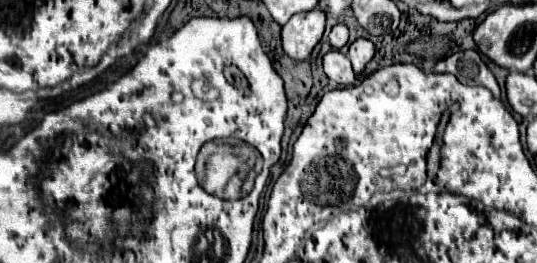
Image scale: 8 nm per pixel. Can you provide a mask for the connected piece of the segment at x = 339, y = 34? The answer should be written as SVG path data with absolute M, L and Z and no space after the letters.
M336 24L332 28L332 32L330 32L330 44L332 44L332 48L340 50L342 46L346 46L346 42L348 42L348 28L346 28L346 24Z

